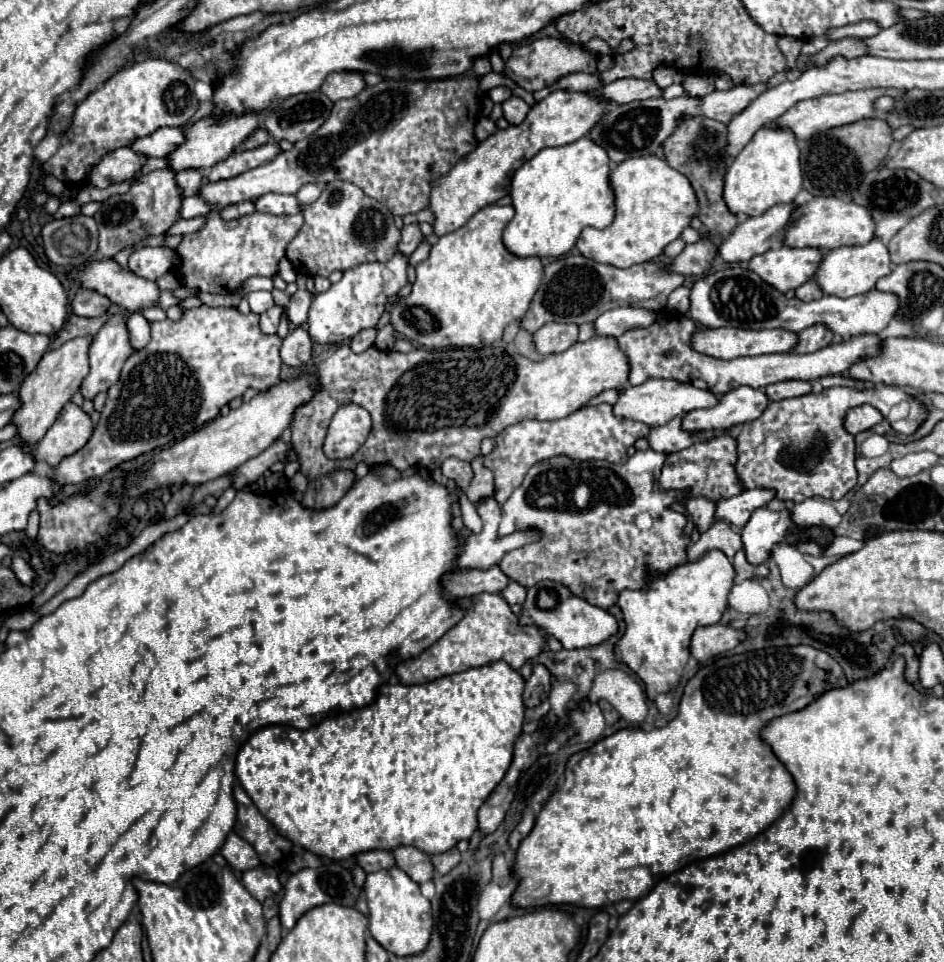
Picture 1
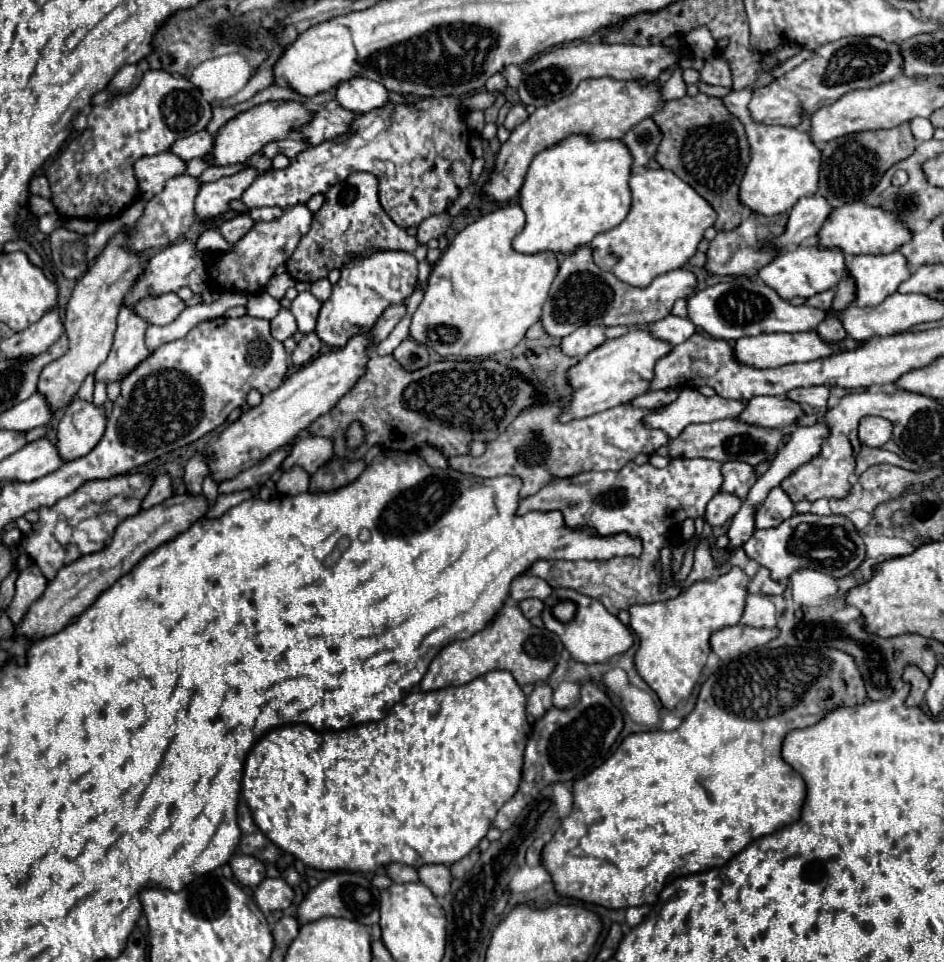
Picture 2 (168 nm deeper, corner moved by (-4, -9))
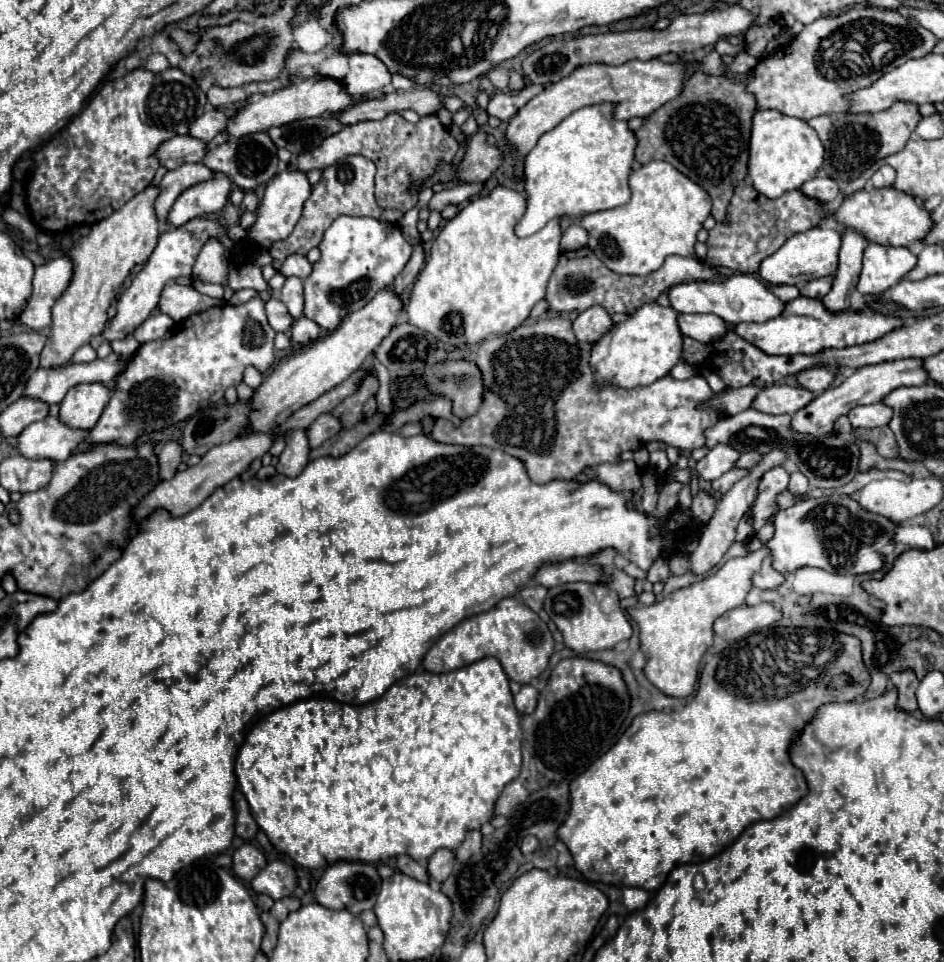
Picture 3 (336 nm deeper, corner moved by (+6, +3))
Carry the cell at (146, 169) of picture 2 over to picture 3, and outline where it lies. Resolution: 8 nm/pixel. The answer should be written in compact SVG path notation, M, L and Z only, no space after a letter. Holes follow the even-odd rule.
M175 136L163 142L157 148L155 156L159 158L163 168L175 170L185 162L201 162L201 156L205 156L205 142L193 140L191 136Z

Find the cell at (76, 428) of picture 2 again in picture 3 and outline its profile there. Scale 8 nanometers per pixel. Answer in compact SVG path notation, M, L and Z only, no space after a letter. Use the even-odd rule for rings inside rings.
M77 384L59 404L59 420L73 430L91 430L107 402L109 390L103 384Z

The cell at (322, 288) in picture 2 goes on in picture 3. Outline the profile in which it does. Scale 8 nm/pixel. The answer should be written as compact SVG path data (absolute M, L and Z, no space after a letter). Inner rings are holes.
M287 256L287 260L281 266L281 274L285 276L297 276L305 280L313 270L313 264L305 256Z

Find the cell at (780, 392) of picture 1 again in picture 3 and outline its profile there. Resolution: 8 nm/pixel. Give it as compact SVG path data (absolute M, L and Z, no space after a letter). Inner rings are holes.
M817 366L817 368L803 370L795 378L797 378L797 384L799 386L807 388L813 394L821 394L833 382L833 376L831 376L831 372L825 366Z

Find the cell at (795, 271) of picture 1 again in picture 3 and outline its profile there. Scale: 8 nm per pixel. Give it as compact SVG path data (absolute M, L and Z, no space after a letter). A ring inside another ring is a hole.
M811 228L799 234L793 234L775 254L767 256L761 262L759 274L765 282L777 286L777 284L797 284L803 286L809 280L829 276L837 270L837 252L841 246L841 234L837 230L825 230L825 228Z

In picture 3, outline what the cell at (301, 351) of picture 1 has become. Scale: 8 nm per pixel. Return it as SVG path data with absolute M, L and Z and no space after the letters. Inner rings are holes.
M305 316L295 320L293 326L291 326L291 342L293 344L303 344L305 346L305 344L317 340L319 334L321 334L321 328L313 320L309 320Z

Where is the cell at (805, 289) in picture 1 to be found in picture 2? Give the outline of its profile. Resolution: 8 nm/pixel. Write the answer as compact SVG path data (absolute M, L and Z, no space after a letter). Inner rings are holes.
M825 290L825 292L819 292L819 294L811 296L807 300L807 304L813 306L813 308L819 308L819 310L827 310L833 302L833 296L835 296L835 290Z

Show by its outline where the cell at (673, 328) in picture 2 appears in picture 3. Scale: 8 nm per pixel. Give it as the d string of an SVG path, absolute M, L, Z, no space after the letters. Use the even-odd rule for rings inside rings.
M679 314L677 324L683 336L689 336L701 342L717 340L717 336L723 336L727 332L725 322L713 314Z

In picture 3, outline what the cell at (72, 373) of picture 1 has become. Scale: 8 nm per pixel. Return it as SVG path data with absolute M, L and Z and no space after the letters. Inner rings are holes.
M147 186L143 192L125 202L111 216L93 224L87 236L71 244L69 256L73 260L73 278L67 290L53 306L53 322L47 330L47 342L41 352L41 368L59 368L71 362L77 348L103 332L107 324L107 310L115 302L117 290L137 264L145 264L159 238L159 222L153 210L159 188Z

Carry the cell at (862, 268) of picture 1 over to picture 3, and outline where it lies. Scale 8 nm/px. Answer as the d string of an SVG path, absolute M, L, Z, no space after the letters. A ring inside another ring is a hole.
M869 244L863 252L863 270L857 290L861 294L881 294L897 284L917 262L907 248Z

